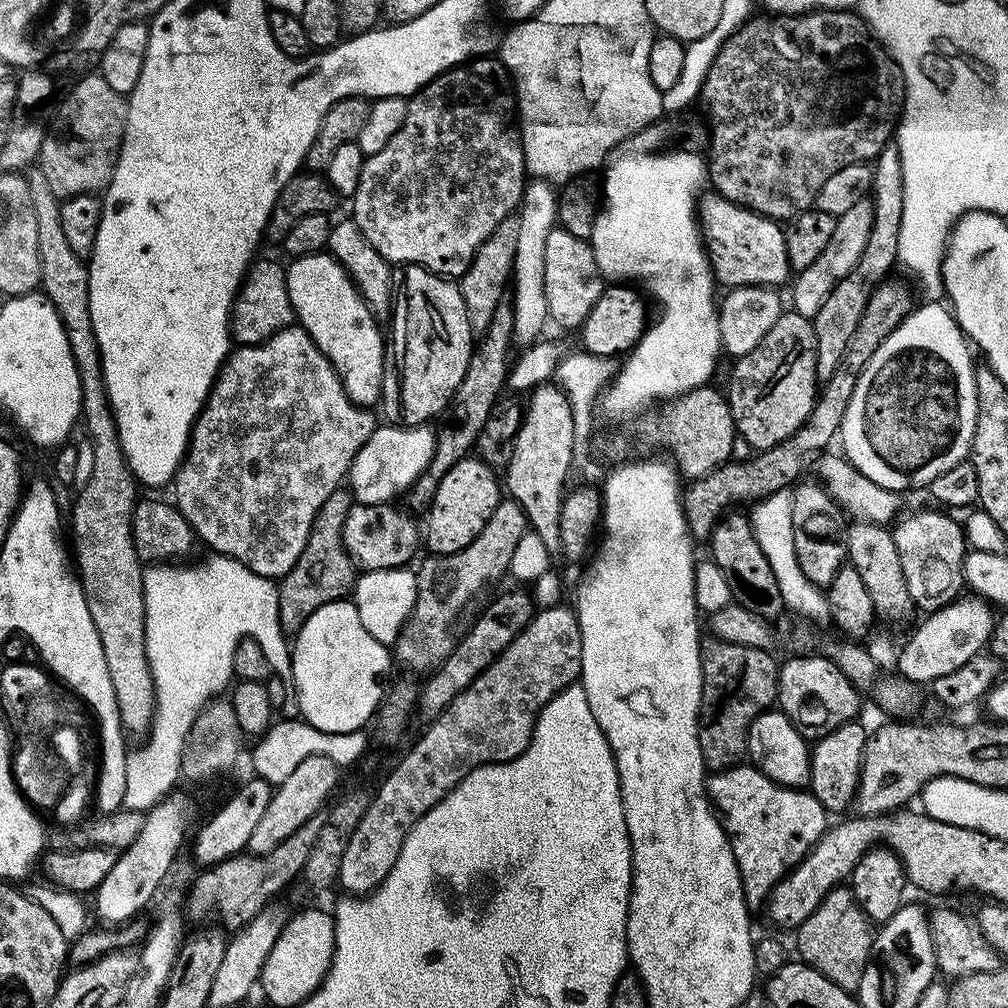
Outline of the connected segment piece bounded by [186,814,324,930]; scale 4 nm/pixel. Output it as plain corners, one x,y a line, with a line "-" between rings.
317,814
306,818
290,838
278,842
274,850
257,856
241,854
232,856
220,864
205,867
204,872
192,884
188,892
189,921
204,920
216,908
216,916
225,924
225,929
239,930
251,922
264,908
269,907
272,898
279,894
292,879
299,877
306,866
306,858
310,858
310,850
322,831
324,816

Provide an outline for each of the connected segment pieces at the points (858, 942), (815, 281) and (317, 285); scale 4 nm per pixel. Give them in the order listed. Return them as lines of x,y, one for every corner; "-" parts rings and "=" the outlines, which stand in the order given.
837,886
834,890
830,890
830,894
826,894
826,898
822,898
818,910
814,910
814,914
810,914
810,918
806,918
806,922
802,922
802,926
795,929
794,936
796,936
796,948
800,951
799,959
803,963
826,974
826,978
830,978
830,982
842,986
842,990
853,994
859,993
862,974
872,956
874,925
868,915
858,906
851,887
=
869,199
858,202
852,209
846,210
845,214
837,217
833,237
829,245
822,250
821,257
808,266
806,270
797,273
793,279
792,308
793,311
802,314
808,319
816,316
821,309
822,302
829,296
830,290
854,268
858,258
861,257
862,249
866,246
866,238
870,234
870,226
873,225
873,208
=
327,251
315,252
309,256
298,256
286,268
286,290
290,294
293,317
299,327
310,334
310,338
322,350
324,357
334,366
346,394
361,406
372,406
384,388
384,352
386,356
386,336
380,333
381,321
373,316
370,306
356,289
356,283
348,277
348,271

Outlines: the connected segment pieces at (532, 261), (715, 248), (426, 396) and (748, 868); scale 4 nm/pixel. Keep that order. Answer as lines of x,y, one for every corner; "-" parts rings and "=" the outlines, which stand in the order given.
531,179
524,188
523,198
518,209
516,219
518,226
517,253
514,258
514,266
512,267
512,301
515,310
514,316
514,336
513,339
522,346
530,345
536,342
540,337
540,333
544,326
548,324
548,307
546,306
545,296
545,254
547,235
550,234
552,228
557,227
557,191
555,187
547,180
=
708,190
698,200
698,223
704,247
708,249
708,261
712,263
712,274
725,289
762,287
776,290
779,284
789,283
786,238
784,228
777,221
738,206
715,190
=
416,264
407,265
403,269
404,272
404,289
399,289
398,295
394,300
394,315
391,317
392,336
390,332
390,352
396,355
396,368
400,371
400,401
397,402
396,408
400,411
399,423
404,426
424,426
432,420
440,411
447,409
452,402
452,395
458,390
458,386
462,382
462,378
466,374
466,366
470,362
474,351
474,333
470,322
468,321
468,311
466,310
466,302
460,293
459,283
453,282
451,279
438,276
429,268
420,268
=
744,762
713,771
706,780
706,795
708,803
718,813
720,824
724,827
724,833
732,847
734,862
738,862
744,899
752,910
767,901
772,887
816,845
818,838
822,838
824,831
830,827
829,812
822,806
822,802
818,802
818,798
812,796
811,791
782,786
762,774
759,768

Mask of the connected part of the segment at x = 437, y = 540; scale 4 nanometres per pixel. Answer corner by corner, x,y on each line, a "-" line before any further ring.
461,458
446,475
436,481
436,493
430,497
426,508
428,528
426,524
422,532
422,540
429,553
438,556
454,554
470,546
470,542
482,534
482,526
490,522
490,514
494,514
501,502
502,484
496,481
497,473
492,465
485,464
479,458
468,459

